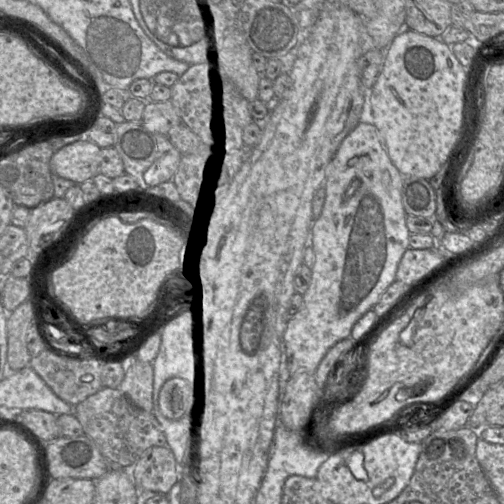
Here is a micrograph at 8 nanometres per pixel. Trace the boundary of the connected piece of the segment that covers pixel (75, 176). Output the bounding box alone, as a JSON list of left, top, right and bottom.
[50,140,101,183]

